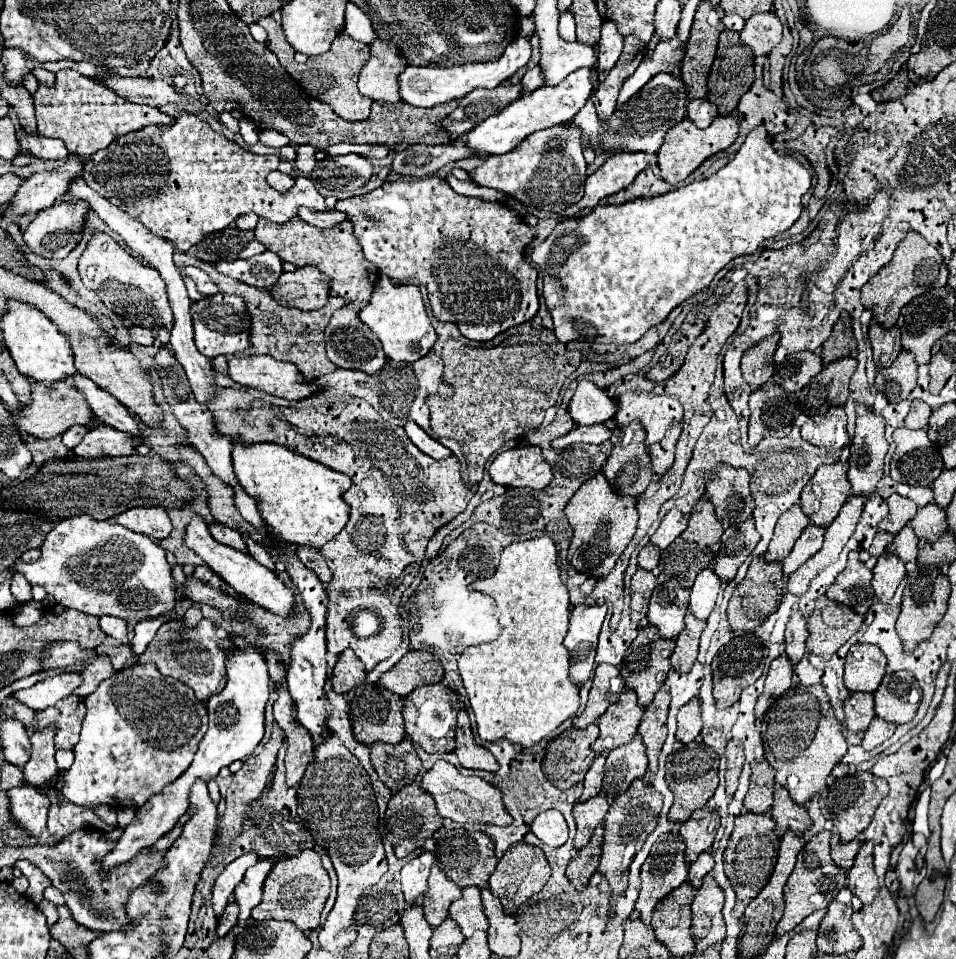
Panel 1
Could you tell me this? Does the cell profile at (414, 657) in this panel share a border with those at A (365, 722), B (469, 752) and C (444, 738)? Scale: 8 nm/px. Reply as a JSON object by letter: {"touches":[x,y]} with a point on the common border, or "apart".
{"A":{"touches":[389,690]},"B":"apart","C":{"touches":[421,686]}}

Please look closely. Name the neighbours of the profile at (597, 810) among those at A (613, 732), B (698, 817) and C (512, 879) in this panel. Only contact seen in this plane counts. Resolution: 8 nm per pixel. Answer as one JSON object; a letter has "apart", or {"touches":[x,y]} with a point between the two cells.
{"A":"apart","B":"apart","C":"apart"}

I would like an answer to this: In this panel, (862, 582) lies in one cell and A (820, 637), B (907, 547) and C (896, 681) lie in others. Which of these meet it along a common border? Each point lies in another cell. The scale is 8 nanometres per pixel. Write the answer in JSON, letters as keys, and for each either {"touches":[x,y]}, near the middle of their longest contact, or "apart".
{"A":{"touches":[844,604]},"B":"apart","C":"apart"}

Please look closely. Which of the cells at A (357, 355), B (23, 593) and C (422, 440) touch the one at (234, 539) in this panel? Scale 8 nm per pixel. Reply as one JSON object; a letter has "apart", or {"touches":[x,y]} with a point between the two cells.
{"A":"apart","B":"apart","C":"apart"}

